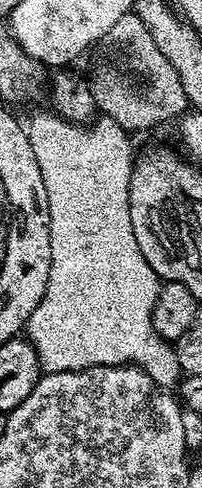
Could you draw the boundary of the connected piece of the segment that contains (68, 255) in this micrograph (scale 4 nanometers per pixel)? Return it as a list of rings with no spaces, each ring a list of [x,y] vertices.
[[[40,113],[34,116],[30,123],[27,122],[25,129],[30,139],[30,147],[34,150],[34,157],[38,160],[39,169],[42,171],[42,181],[46,186],[47,206],[50,207],[50,245],[51,265],[50,278],[47,279],[47,290],[43,293],[39,306],[31,313],[26,326],[26,335],[36,349],[39,357],[41,370],[47,373],[64,373],[66,370],[88,369],[91,366],[100,365],[138,365],[144,369],[157,386],[165,391],[173,390],[182,379],[182,370],[178,363],[176,350],[157,335],[153,327],[152,313],[159,293],[160,278],[153,268],[150,267],[138,248],[138,241],[134,236],[133,223],[130,220],[129,209],[129,183],[132,178],[132,157],[131,138],[129,134],[114,119],[99,116],[93,123],[78,126],[68,122],[56,113]]]

